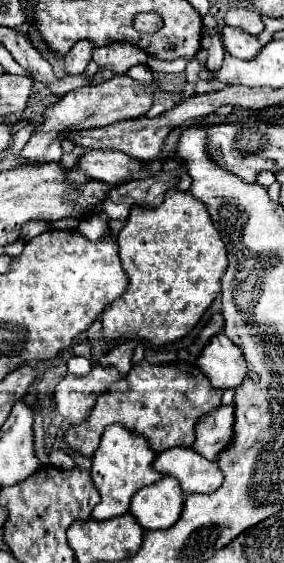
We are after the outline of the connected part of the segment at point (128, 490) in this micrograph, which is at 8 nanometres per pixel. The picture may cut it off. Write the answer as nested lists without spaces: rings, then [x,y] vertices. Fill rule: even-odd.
[[[120,424],[108,426],[102,434],[102,442],[92,458],[92,468],[90,468],[92,482],[98,488],[102,498],[100,504],[96,504],[92,510],[92,520],[108,520],[108,518],[126,514],[134,490],[140,490],[156,482],[158,478],[162,478],[162,474],[152,470],[154,458],[156,458],[156,452],[148,446],[148,442],[142,436],[126,430]]]

